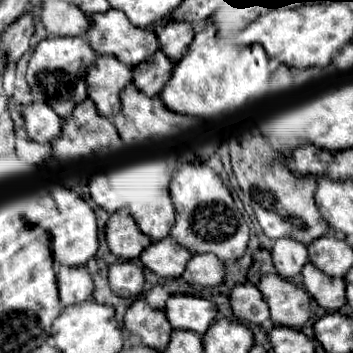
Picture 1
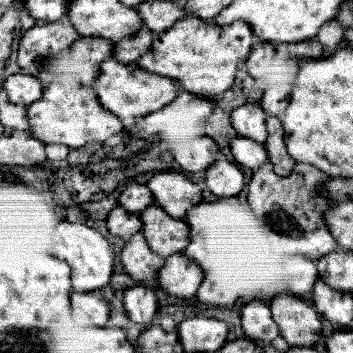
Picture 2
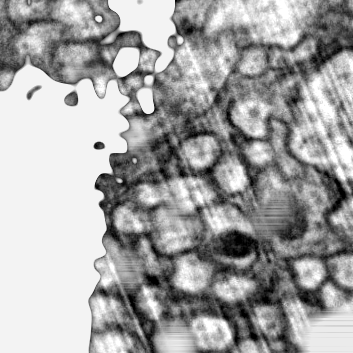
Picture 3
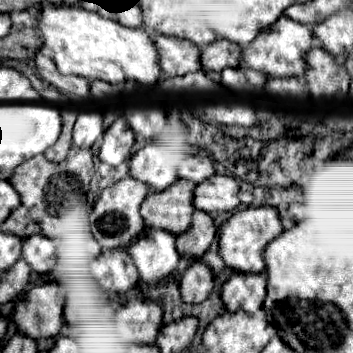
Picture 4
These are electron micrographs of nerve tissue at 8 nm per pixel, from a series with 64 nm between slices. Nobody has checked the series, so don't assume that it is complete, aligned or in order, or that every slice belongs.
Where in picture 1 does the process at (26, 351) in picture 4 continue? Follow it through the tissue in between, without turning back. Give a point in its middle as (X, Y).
(290, 346)

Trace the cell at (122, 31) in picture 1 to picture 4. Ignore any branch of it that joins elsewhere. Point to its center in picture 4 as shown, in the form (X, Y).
(280, 50)

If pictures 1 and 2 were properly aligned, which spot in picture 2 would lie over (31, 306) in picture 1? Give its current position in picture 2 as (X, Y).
(39, 326)

